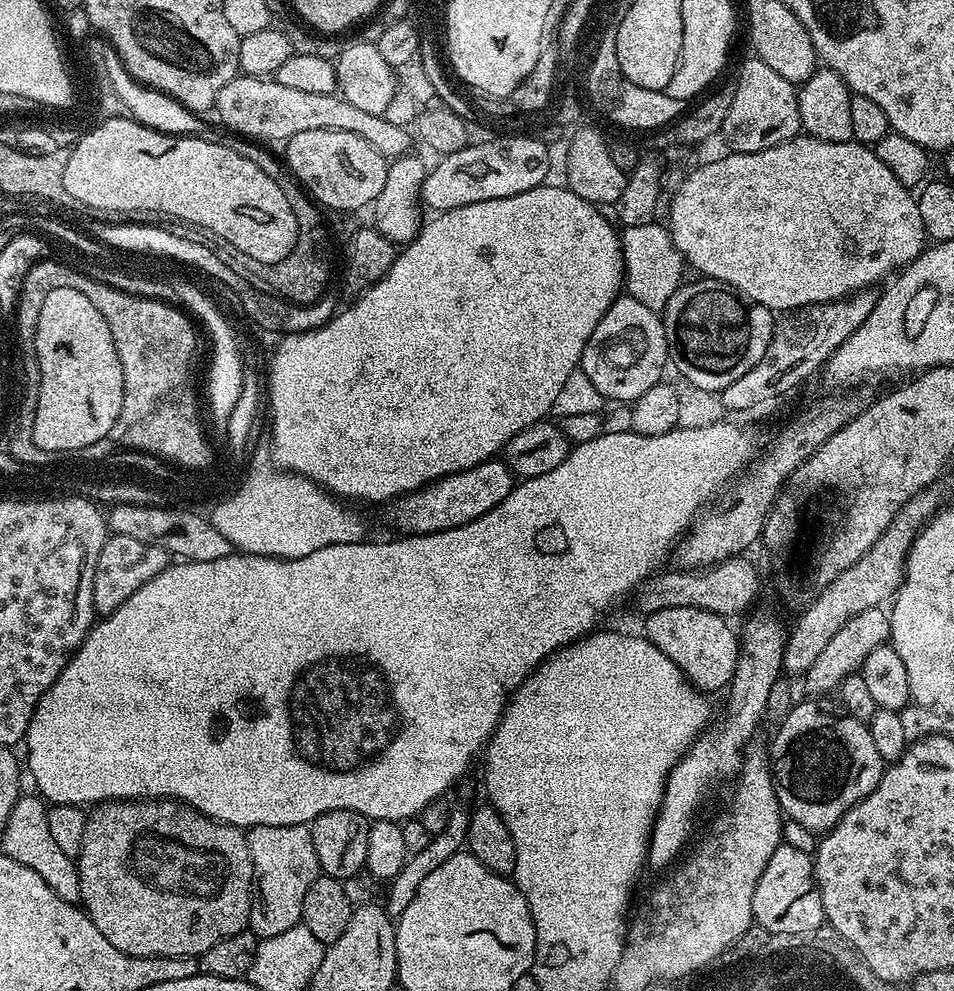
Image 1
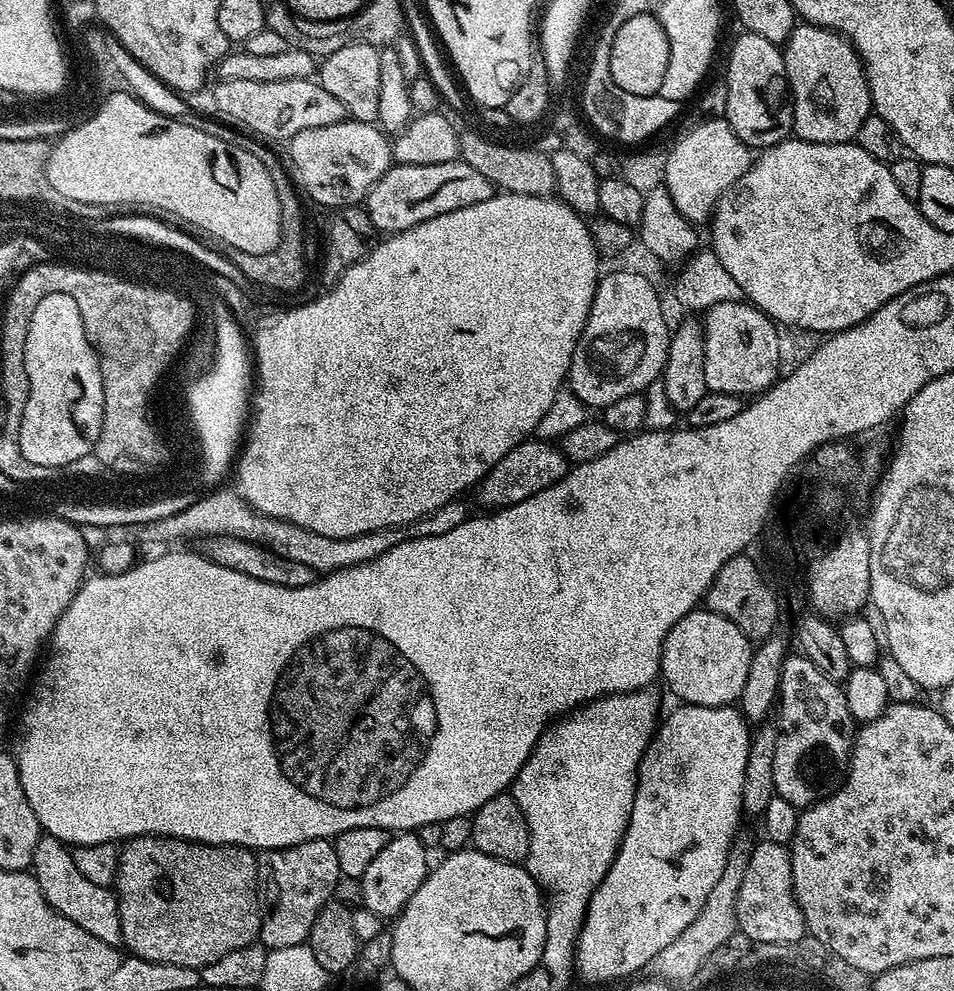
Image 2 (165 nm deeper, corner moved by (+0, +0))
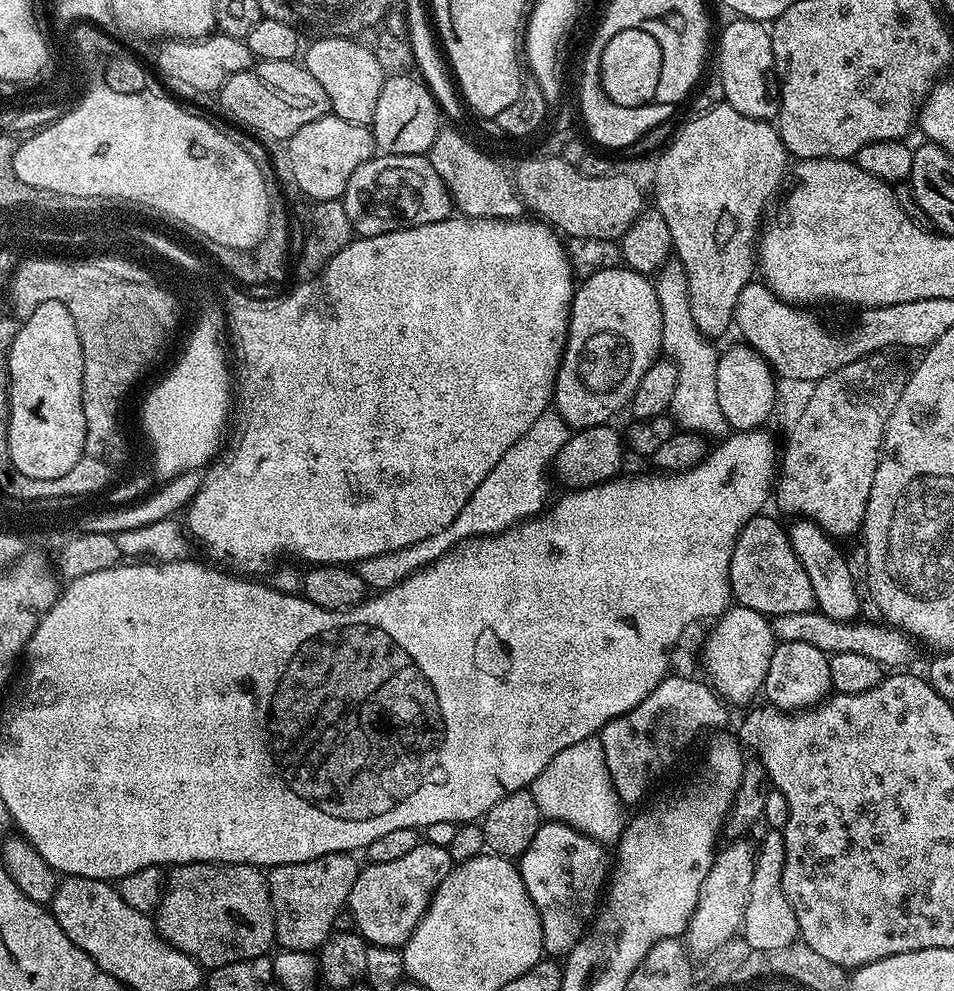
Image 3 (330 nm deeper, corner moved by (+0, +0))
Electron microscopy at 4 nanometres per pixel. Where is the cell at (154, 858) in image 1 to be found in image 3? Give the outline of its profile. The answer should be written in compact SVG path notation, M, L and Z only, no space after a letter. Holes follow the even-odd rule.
M182 864L173 867L167 873L164 897L156 907L154 923L163 940L208 970L230 962L242 962L246 958L258 958L269 951L268 947L276 944L268 878L253 864Z

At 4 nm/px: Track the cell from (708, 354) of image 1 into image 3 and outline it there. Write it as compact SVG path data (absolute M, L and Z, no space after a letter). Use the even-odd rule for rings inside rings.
M736 344L719 353L718 362L718 406L726 418L729 429L738 432L754 432L765 427L764 423L772 416L776 404L777 377L767 360L755 347Z

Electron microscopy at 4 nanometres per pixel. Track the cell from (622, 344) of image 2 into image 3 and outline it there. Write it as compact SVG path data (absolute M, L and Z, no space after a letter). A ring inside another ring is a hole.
M621 266L610 270L598 270L590 278L579 281L572 293L572 309L568 319L568 341L564 357L556 375L554 411L564 419L569 429L579 430L609 423L620 411L629 407L642 374L661 355L662 310L658 310L656 285L649 277L633 268Z

